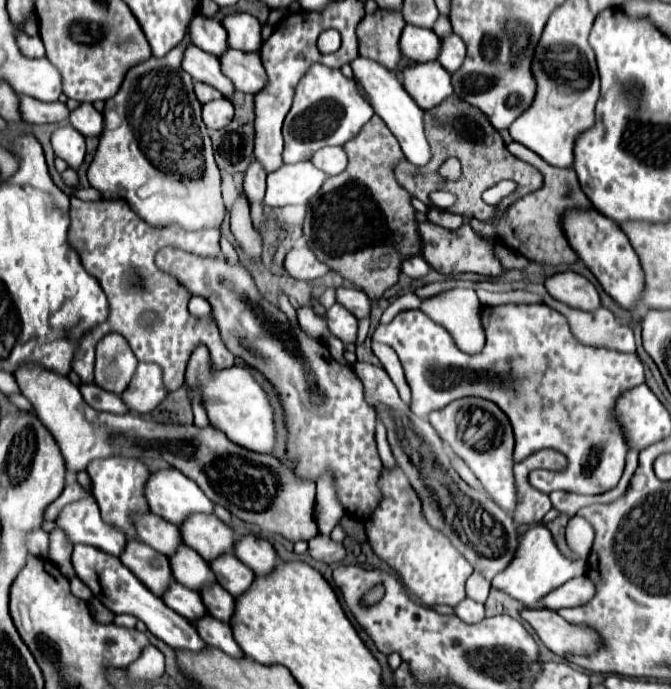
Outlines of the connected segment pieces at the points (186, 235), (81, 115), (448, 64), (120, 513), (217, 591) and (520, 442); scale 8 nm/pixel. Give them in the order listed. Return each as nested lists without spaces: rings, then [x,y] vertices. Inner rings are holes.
[[[71,197],[69,219],[71,219],[67,233],[69,245],[77,251],[83,269],[89,275],[93,275],[103,287],[111,309],[109,319],[103,325],[89,331],[77,347],[73,371],[81,377],[83,383],[92,383],[94,380],[95,345],[107,333],[123,335],[139,361],[157,363],[163,371],[163,383],[167,393],[177,391],[183,385],[183,369],[187,367],[187,361],[197,345],[205,345],[211,351],[211,361],[213,367],[217,369],[225,369],[235,363],[231,351],[223,347],[215,323],[207,317],[193,317],[187,311],[187,303],[191,299],[187,287],[183,287],[171,275],[165,275],[165,271],[157,269],[157,265],[153,263],[155,253],[167,245],[183,247],[185,251],[191,251],[195,255],[217,255],[219,229],[185,231],[175,223],[165,227],[151,227],[141,217],[137,217],[123,201],[87,203],[77,197]],[[145,311],[157,313],[159,317],[157,325],[151,327],[139,325],[139,317]]]
[[[81,103],[71,111],[69,119],[71,125],[85,137],[99,137],[103,131],[103,115],[91,103]]]
[[[449,33],[447,37],[441,39],[441,51],[439,51],[439,57],[437,61],[449,71],[457,71],[465,59],[467,51],[465,51],[465,43],[455,35],[455,33]]]
[[[109,457],[109,459],[97,459],[87,467],[87,473],[93,483],[93,497],[99,503],[101,515],[107,523],[121,527],[127,535],[127,539],[137,539],[135,525],[131,523],[133,513],[145,513],[149,511],[145,499],[143,499],[143,487],[149,477],[149,469],[139,459],[123,459],[123,457]]]
[[[211,583],[211,585],[203,587],[203,591],[199,591],[199,595],[211,617],[229,623],[229,619],[233,615],[233,597],[227,591],[223,591],[223,587],[219,587],[217,583]]]
[[[509,303],[497,307],[481,309],[481,325],[487,335],[485,347],[481,353],[467,355],[463,353],[451,333],[433,323],[423,311],[409,309],[401,311],[389,325],[379,325],[373,333],[373,341],[387,343],[395,349],[405,367],[405,377],[411,387],[411,411],[419,417],[427,417],[431,411],[449,405],[461,397],[483,397],[497,403],[513,425],[515,433],[515,451],[513,461],[519,463],[533,455],[539,449],[557,449],[565,453],[569,465],[565,471],[549,473],[549,471],[531,471],[529,483],[541,493],[551,491],[567,491],[581,495],[599,495],[613,489],[623,473],[627,445],[621,437],[621,429],[613,419],[615,399],[645,381],[643,363],[635,353],[619,353],[605,347],[589,347],[581,345],[571,329],[567,319],[545,303],[527,305],[527,303]]]

